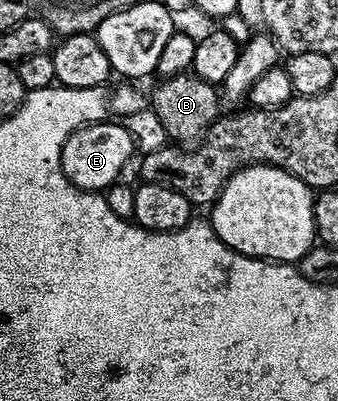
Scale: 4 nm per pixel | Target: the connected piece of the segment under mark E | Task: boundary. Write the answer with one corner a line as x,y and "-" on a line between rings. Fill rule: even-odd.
121,121
91,122
85,126
79,126
66,137
66,142
62,145
62,171
73,186
78,186
81,190
102,192
123,177
121,176
122,169
129,164
130,157
135,157
135,154
132,136

